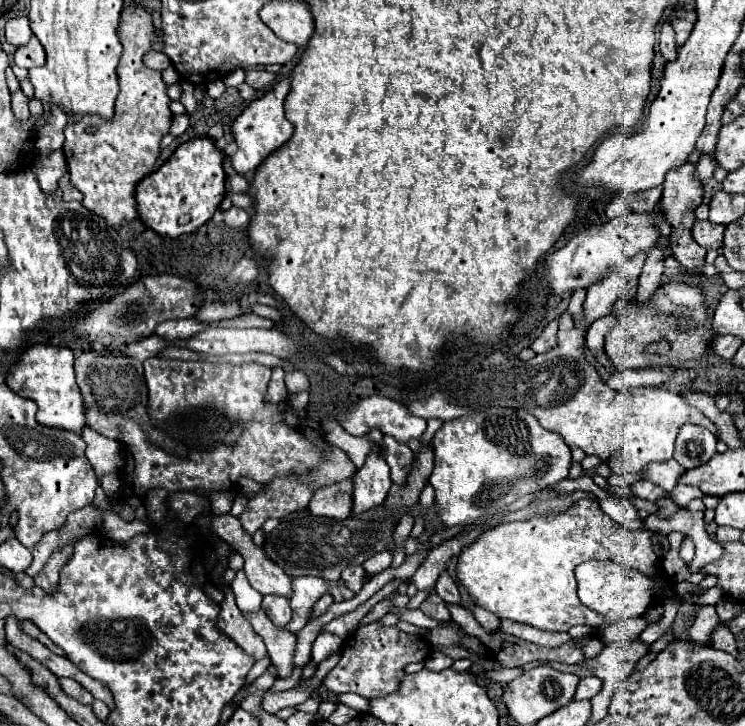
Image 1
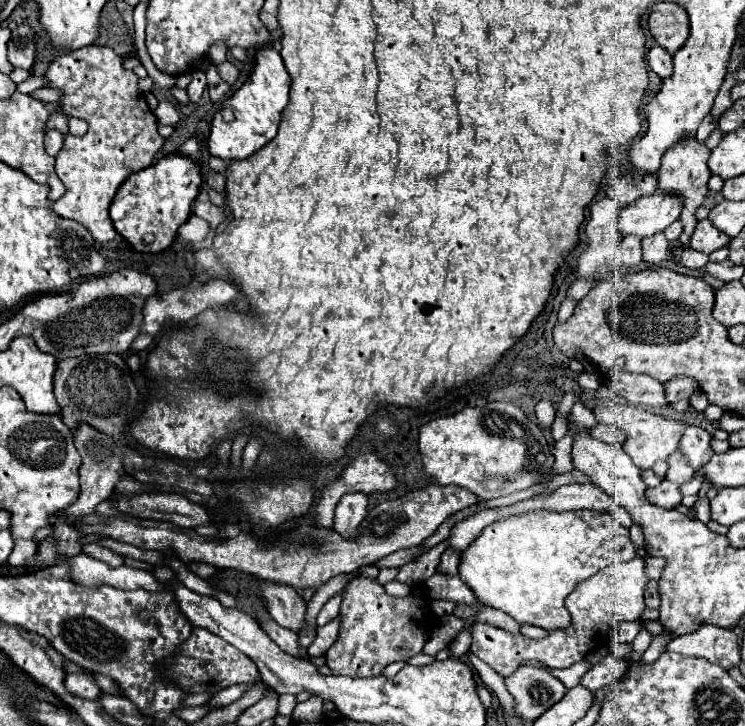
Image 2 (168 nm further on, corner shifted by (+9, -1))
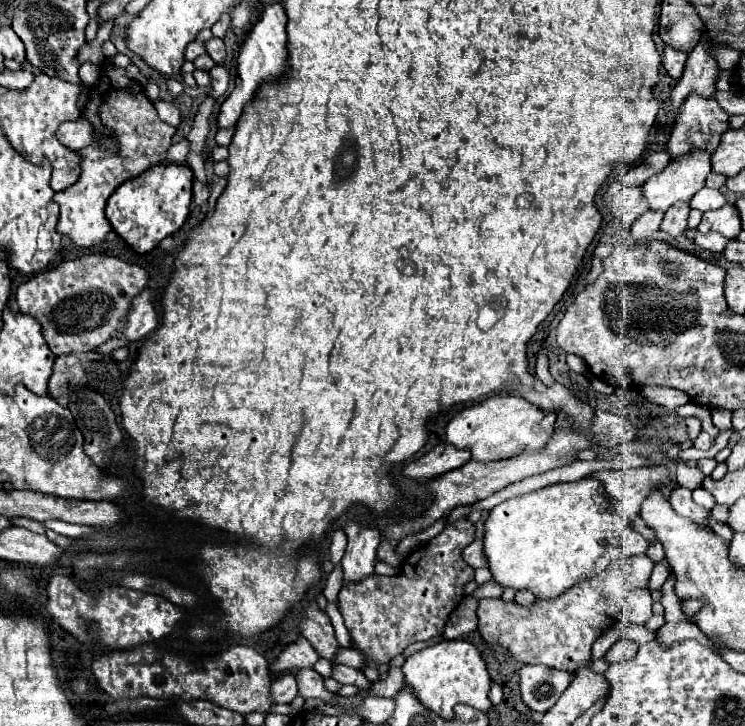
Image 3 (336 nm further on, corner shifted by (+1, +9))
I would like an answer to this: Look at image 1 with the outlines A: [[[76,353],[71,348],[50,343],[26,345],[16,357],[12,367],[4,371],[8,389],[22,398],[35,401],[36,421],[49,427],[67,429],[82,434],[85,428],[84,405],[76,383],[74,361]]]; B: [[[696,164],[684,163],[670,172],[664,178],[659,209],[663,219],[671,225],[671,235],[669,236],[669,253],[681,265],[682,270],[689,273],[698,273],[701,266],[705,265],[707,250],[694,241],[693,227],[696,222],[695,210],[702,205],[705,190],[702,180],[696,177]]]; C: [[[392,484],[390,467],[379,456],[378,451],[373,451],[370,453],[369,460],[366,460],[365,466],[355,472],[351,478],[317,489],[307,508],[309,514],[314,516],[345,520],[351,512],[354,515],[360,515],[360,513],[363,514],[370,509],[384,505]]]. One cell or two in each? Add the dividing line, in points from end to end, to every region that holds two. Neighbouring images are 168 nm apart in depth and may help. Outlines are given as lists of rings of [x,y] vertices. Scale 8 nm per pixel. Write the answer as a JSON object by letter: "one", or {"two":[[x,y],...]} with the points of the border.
{"A":"one","B":"one","C":{"two":[[352,477],[352,494],[352,511]]}}

